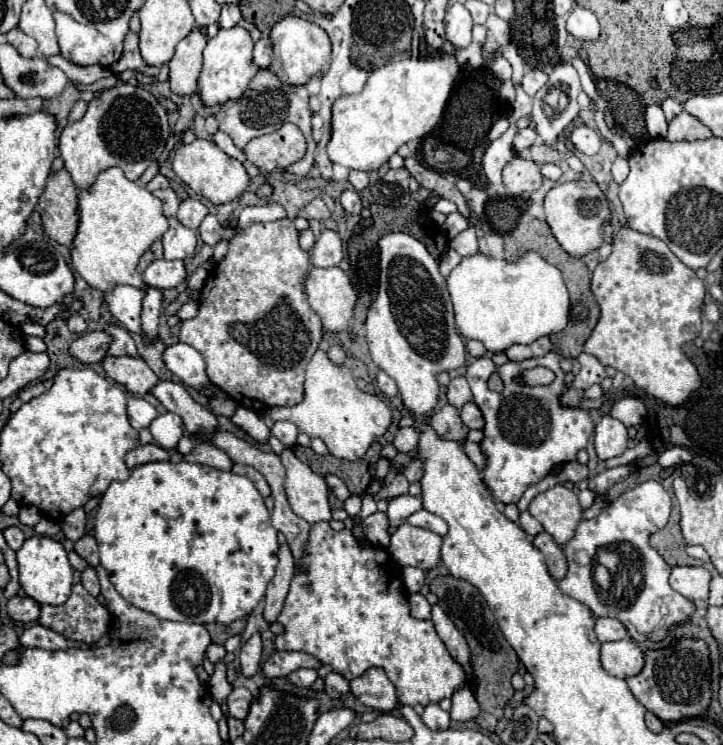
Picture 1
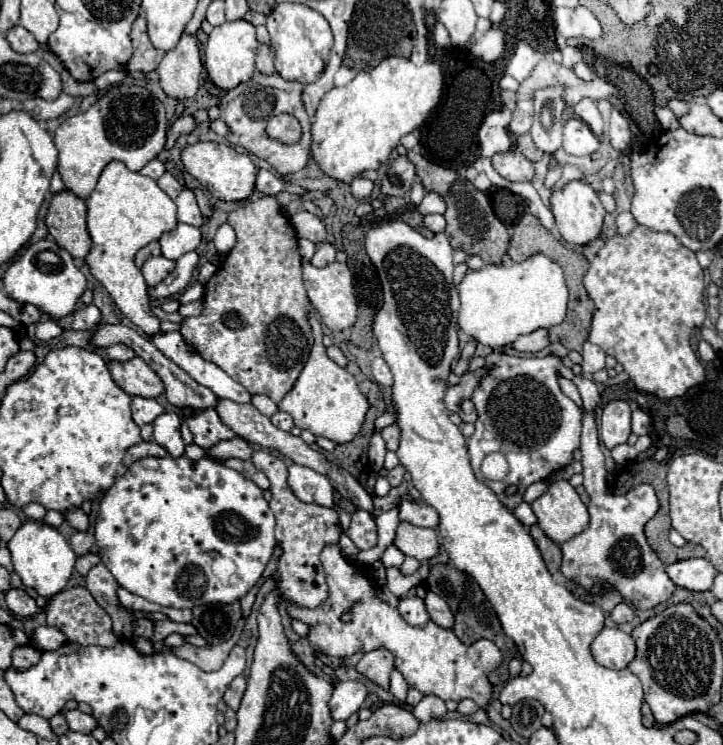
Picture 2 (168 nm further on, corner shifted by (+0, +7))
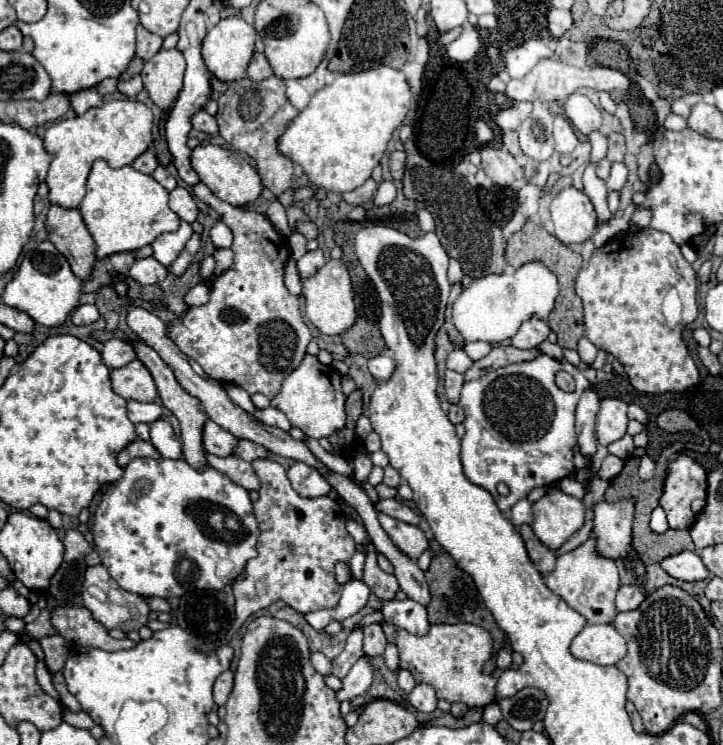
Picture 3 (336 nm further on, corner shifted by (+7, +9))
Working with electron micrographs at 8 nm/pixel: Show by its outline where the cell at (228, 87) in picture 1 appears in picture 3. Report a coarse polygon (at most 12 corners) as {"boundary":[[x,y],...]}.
{"boundary":[[226,17],[206,33],[202,59],[226,83],[246,75],[256,29]]}

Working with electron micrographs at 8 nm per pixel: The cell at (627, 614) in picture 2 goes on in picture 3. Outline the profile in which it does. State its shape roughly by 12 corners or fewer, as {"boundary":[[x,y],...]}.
{"boundary":[[622,585],[616,611],[632,611],[644,601],[640,585]]}

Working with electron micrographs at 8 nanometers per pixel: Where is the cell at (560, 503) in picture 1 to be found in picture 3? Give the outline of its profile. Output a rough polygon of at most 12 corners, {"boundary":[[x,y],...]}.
{"boundary":[[550,489],[532,505],[536,537],[556,551],[582,525],[586,507]]}

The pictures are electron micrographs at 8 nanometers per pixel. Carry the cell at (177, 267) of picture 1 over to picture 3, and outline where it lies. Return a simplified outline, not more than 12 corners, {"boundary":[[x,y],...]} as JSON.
{"boundary":[[154,257],[136,261],[128,275],[140,285],[166,279],[168,269]]}

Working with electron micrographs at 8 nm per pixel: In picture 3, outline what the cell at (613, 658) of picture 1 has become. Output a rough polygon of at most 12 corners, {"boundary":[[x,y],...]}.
{"boundary":[[586,625],[574,637],[574,657],[616,665],[626,639],[614,625]]}

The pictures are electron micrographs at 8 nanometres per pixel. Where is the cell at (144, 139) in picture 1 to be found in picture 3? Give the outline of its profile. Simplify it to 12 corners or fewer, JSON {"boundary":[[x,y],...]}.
{"boundary":[[110,99],[44,133],[50,203],[78,207],[96,159],[132,165],[152,111]]}

